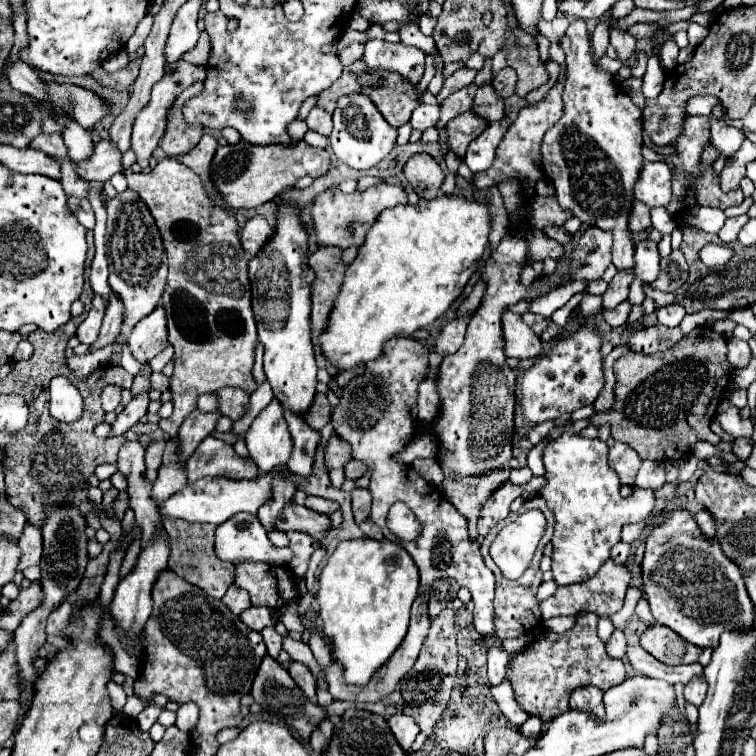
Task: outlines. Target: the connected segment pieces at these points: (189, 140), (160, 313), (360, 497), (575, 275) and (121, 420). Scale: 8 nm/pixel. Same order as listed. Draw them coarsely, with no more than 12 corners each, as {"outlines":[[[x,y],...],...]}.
{"outlines":[[[192,83],[174,101],[168,127],[160,141],[166,155],[178,157],[194,149],[202,127],[188,127],[182,119],[184,101],[202,91]],[[164,307],[144,317],[128,337],[140,363],[168,345]],[[354,489],[354,519],[362,523],[368,517],[372,495],[368,489]],[[590,227],[568,279],[596,281],[612,263],[612,233]],[[148,393],[134,397],[116,417],[110,437],[120,437],[148,411]]]}

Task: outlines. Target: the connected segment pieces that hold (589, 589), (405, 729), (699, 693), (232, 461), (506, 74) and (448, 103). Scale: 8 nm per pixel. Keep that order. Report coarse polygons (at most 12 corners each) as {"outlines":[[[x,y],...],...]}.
{"outlines":[[[608,559],[592,579],[558,587],[542,619],[622,609],[630,571]],[[406,713],[388,719],[400,747],[410,751],[420,727]],[[704,677],[684,687],[684,699],[700,707],[706,697]],[[208,435],[186,461],[188,481],[250,479],[258,467]],[[504,67],[492,87],[500,97],[510,97],[516,87],[516,71]],[[468,85],[440,103],[438,127],[470,111],[476,85]]]}

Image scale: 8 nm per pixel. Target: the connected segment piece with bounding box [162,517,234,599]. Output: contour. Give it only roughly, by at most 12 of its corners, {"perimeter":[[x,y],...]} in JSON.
{"perimeter":[[162,519],[168,567],[222,599],[234,565],[214,553],[210,523]]}

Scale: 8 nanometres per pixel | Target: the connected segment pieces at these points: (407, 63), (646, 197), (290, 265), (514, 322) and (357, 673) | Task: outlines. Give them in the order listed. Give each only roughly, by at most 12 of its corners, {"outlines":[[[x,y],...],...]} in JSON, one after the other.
{"outlines":[[[370,39],[364,61],[412,85],[422,79],[424,51]],[[644,161],[634,197],[648,207],[670,203],[666,163]],[[290,203],[250,259],[264,373],[302,415],[318,371],[308,233]],[[502,313],[504,353],[536,359],[542,341],[520,315]],[[342,541],[318,617],[350,685],[408,631],[418,567],[402,545]]]}

